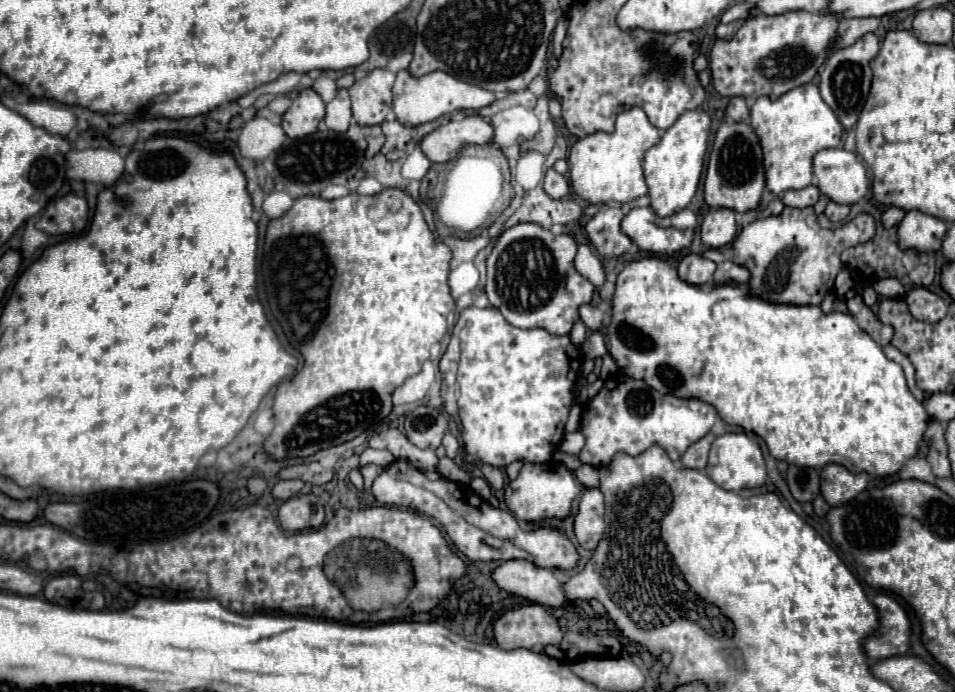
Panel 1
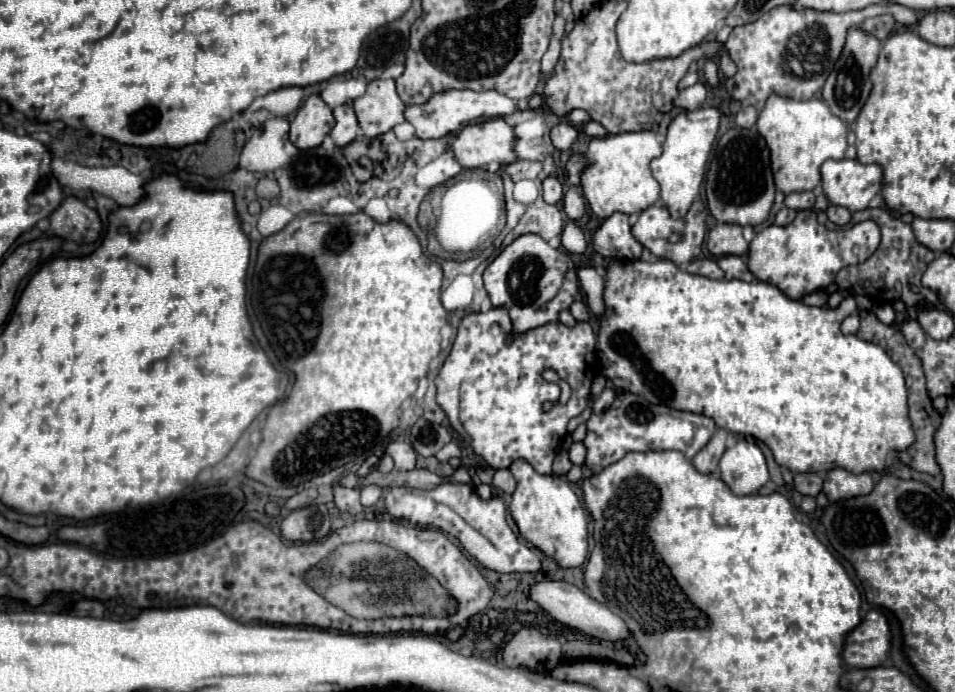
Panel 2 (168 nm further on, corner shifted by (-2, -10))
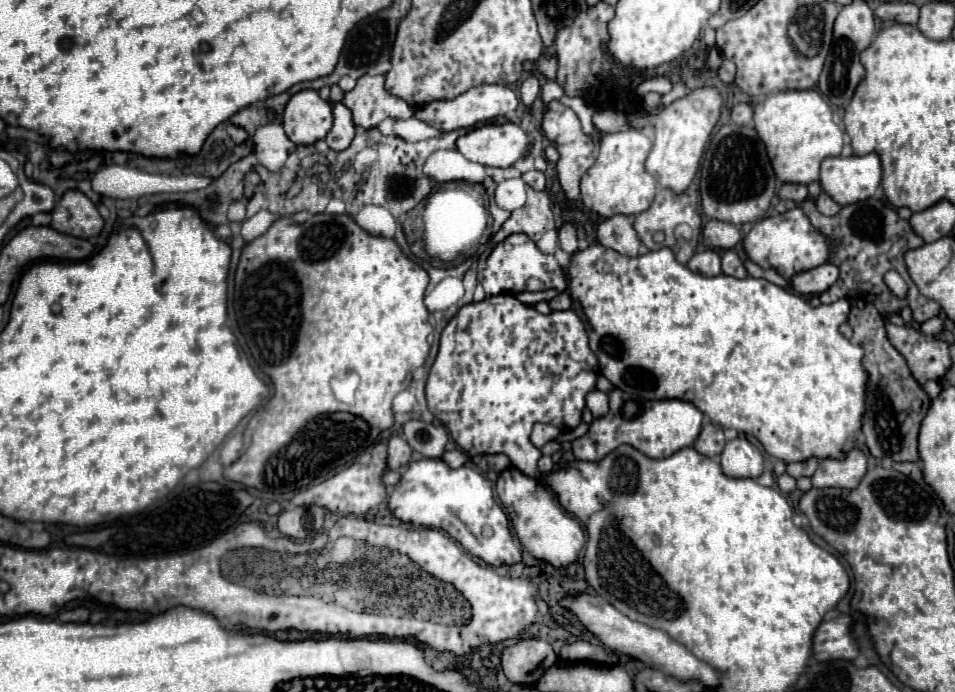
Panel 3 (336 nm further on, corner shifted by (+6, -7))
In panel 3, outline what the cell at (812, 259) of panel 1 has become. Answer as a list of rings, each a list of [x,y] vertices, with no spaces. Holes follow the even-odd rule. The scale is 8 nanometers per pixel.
[[[801,208],[787,210],[777,216],[763,218],[759,224],[751,228],[751,232],[743,240],[747,256],[759,264],[761,268],[773,268],[785,280],[791,280],[797,272],[807,272],[815,266],[821,266],[829,258],[829,244],[827,240],[811,226],[809,218],[803,214]]]

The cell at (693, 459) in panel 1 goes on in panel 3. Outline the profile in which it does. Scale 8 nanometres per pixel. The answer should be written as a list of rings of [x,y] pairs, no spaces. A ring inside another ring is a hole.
[[[707,422],[703,428],[701,428],[701,434],[699,438],[695,440],[693,448],[703,454],[703,456],[709,456],[709,458],[717,458],[721,452],[723,452],[723,446],[725,446],[725,438],[723,438],[723,428],[717,426],[717,424],[711,424]]]

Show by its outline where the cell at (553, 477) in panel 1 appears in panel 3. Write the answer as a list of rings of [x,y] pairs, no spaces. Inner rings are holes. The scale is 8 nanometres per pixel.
[[[511,466],[499,474],[495,490],[509,514],[511,524],[515,526],[521,546],[533,558],[549,562],[555,568],[565,568],[577,560],[579,550],[585,544],[585,532],[583,532],[581,524],[557,504],[555,496],[551,494],[549,488],[545,488],[539,480],[529,478]]]

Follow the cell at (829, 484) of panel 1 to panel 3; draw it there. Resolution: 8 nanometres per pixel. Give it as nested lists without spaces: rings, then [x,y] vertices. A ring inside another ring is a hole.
[[[851,448],[843,458],[823,458],[817,466],[817,472],[811,476],[815,488],[857,488],[861,478],[867,472],[867,456]]]

